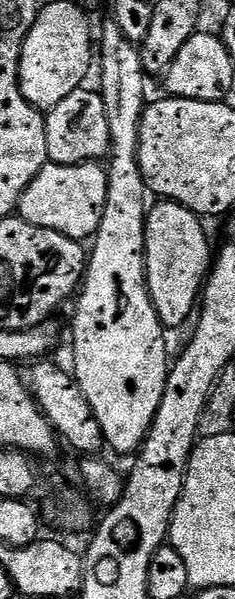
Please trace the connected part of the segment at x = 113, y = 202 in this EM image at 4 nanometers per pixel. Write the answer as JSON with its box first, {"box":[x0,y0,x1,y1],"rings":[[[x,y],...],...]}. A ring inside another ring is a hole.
{"box":[71,19,169,455],"rings":[[[107,19],[103,25],[103,34],[97,37],[97,73],[99,69],[98,92],[103,95],[105,103],[105,115],[109,115],[109,139],[111,140],[111,151],[107,170],[107,198],[105,199],[105,211],[101,219],[101,227],[95,232],[93,244],[89,249],[89,260],[87,262],[87,271],[83,278],[81,292],[78,294],[75,305],[75,326],[71,329],[71,337],[75,340],[75,369],[73,376],[78,381],[81,391],[85,391],[85,399],[89,399],[89,407],[93,407],[93,415],[97,415],[97,423],[101,423],[103,439],[108,450],[112,449],[115,453],[131,453],[135,455],[142,450],[143,443],[147,439],[147,433],[151,429],[151,424],[155,422],[157,407],[161,407],[161,395],[165,391],[165,383],[169,372],[169,357],[167,361],[167,341],[163,338],[165,326],[159,321],[157,311],[151,302],[151,296],[147,290],[147,256],[145,255],[145,231],[147,230],[147,214],[149,212],[149,190],[143,181],[141,167],[139,166],[139,124],[143,118],[145,100],[143,96],[147,93],[148,74],[143,72],[143,55],[140,46],[131,41],[121,31],[121,27],[113,19]]]}

